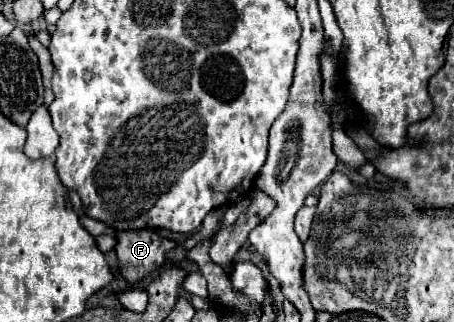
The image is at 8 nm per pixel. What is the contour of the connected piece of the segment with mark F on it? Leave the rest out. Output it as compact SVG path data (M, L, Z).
M154 228L124 230L116 234L116 240L120 270L130 284L140 282L144 276L162 266L166 252L176 248L174 240L160 236Z

